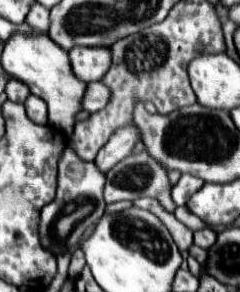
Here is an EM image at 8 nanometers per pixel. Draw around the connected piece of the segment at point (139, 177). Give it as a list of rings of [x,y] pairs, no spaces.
[[[146,151],[128,155],[106,173],[104,201],[108,205],[124,199],[132,201],[136,197],[156,197],[170,213],[176,207],[170,197],[166,169],[158,165]]]

